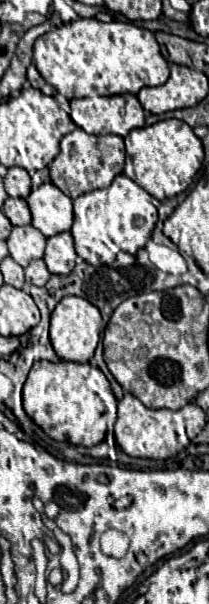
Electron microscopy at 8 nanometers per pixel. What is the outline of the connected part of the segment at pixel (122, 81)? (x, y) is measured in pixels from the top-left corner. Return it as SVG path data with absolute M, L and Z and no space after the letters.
M76 19L38 37L34 43L34 65L46 83L68 101L88 97L90 93L136 95L142 87L166 83L170 75L154 33L134 23L102 23L98 19Z

